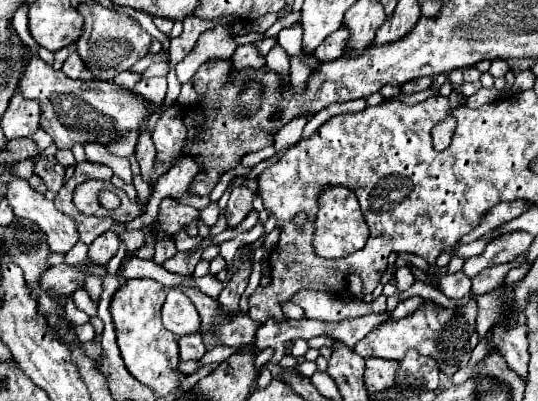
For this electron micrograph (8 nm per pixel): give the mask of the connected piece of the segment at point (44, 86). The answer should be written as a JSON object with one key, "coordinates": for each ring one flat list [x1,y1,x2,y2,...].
{"coordinates":[[28,54,28,64,24,66,18,90,26,98,40,102,40,128,52,136,58,148,72,148,74,144,84,142,108,144,126,130,138,130,142,120,146,120,146,114,156,110,156,106,142,96,130,94,112,82,82,82,66,78,62,70,54,70,32,54]]}

